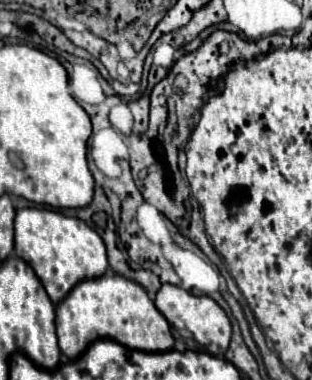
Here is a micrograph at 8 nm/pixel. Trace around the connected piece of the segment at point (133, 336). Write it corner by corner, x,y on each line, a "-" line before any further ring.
113,272
77,284
67,298
57,304
55,312
59,348
69,360
77,360
97,340
113,340
141,352
169,352
175,346
167,318
155,308
147,292
137,286
137,282
121,278

